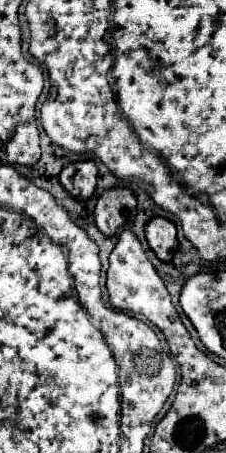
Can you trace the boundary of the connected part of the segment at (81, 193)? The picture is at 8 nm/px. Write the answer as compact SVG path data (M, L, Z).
M76 161L68 163L60 173L60 183L68 193L72 193L76 199L86 201L92 197L96 189L96 163L94 161Z

